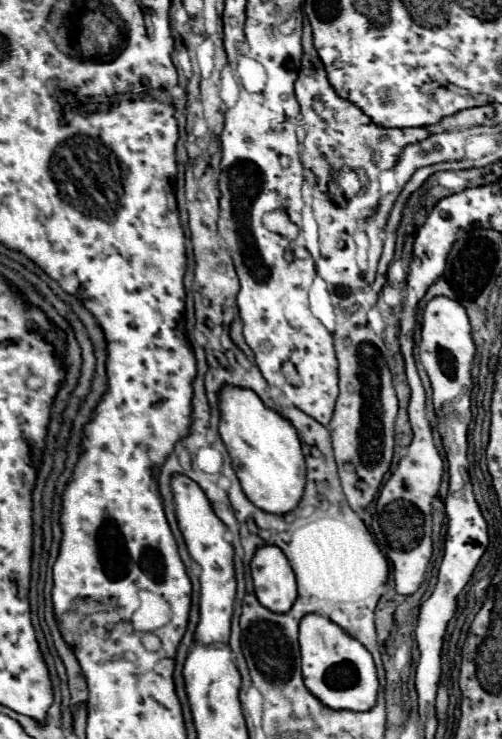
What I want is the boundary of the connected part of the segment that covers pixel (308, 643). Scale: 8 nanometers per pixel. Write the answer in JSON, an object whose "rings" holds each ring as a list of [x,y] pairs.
{"rings":[[[307,613],[299,623],[301,669],[305,687],[331,709],[369,711],[377,699],[377,673],[371,653],[353,635],[319,613]]]}

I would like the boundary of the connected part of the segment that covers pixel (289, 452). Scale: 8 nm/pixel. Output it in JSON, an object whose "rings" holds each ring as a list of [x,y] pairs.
{"rings":[[[223,385],[219,391],[219,435],[229,451],[243,493],[269,513],[287,513],[297,507],[305,489],[305,459],[295,427],[289,419],[263,405],[253,389]]]}

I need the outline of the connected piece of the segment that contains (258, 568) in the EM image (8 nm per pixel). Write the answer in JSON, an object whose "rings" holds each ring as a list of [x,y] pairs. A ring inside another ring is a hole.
{"rings":[[[277,545],[257,547],[251,559],[251,577],[255,595],[267,609],[285,613],[297,599],[297,585],[293,569],[285,553]]]}

